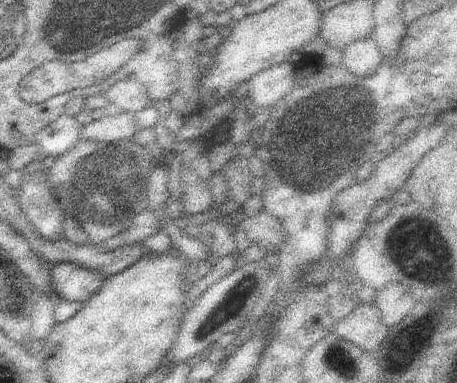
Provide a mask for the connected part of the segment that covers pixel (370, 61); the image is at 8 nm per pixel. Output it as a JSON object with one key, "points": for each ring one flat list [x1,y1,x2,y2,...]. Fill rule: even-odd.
{"points":[[373,38,356,40,342,53,342,61,346,68,350,68,350,72,358,76,372,76,374,70,378,72,380,58,380,50]]}

